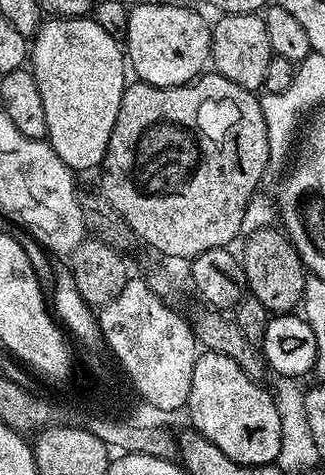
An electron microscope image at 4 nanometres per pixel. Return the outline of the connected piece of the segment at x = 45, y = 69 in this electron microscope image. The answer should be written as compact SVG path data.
M51 17L33 36L29 70L35 76L37 89L41 89L41 102L45 105L46 142L72 172L98 168L121 109L121 97L129 86L120 40L105 33L94 18Z

